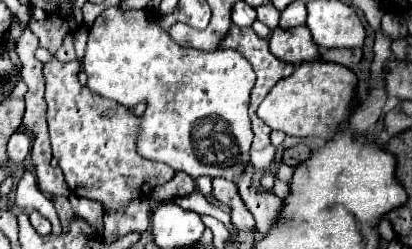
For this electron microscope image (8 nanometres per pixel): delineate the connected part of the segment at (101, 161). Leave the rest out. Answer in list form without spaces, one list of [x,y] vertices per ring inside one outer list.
[[[58,59],[44,65],[48,129],[54,157],[58,155],[70,191],[78,197],[98,201],[104,209],[120,211],[134,199],[144,199],[148,193],[174,177],[174,169],[166,163],[144,159],[134,149],[134,133],[140,119],[130,115],[130,109],[114,105],[104,97],[94,97],[88,87],[78,83],[80,61],[60,63]]]

